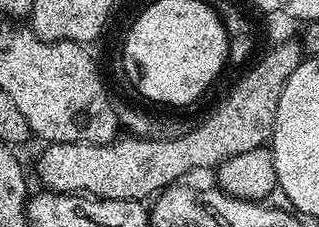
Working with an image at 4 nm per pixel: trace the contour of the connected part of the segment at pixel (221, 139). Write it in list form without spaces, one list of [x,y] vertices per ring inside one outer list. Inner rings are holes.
[[[299,41],[278,43],[264,59],[248,68],[250,70],[208,117],[180,137],[150,140],[124,136],[105,145],[51,143],[44,148],[36,164],[41,185],[57,193],[86,193],[95,198],[143,201],[187,177],[192,168],[214,168],[230,156],[265,145],[272,137],[282,89],[301,61]]]

